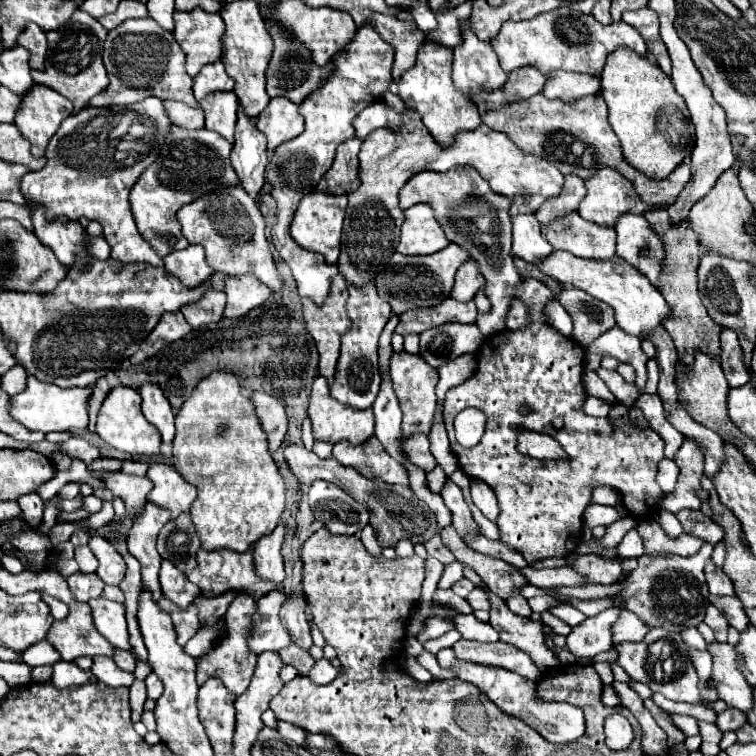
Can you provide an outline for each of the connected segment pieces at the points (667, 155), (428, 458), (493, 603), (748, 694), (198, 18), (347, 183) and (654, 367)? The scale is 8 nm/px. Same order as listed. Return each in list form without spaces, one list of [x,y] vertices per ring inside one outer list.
[[[618,48],[608,56],[600,80],[602,80],[602,96],[608,104],[608,122],[622,144],[624,158],[636,170],[642,170],[646,176],[666,178],[666,174],[670,174],[674,166],[678,166],[678,162],[682,162],[694,148],[694,126],[690,122],[690,114],[686,110],[686,104],[682,102],[682,96],[674,90],[670,76],[666,76],[648,58],[636,54],[632,48]]]
[[[414,434],[414,436],[408,436],[408,438],[400,438],[400,446],[402,446],[402,454],[404,458],[422,468],[424,472],[430,472],[434,470],[436,462],[434,462],[434,456],[430,454],[430,444],[428,444],[428,436],[426,434]]]
[[[488,594],[488,598],[490,598],[490,624],[498,630],[500,640],[524,650],[542,672],[558,668],[560,662],[552,656],[552,652],[544,644],[542,622],[534,622],[530,618],[512,614],[506,602],[496,594]]]
[[[712,642],[708,644],[708,652],[714,658],[712,680],[718,686],[718,696],[730,708],[740,712],[748,712],[754,708],[754,690],[746,682],[744,674],[738,668],[738,652],[730,644]]]
[[[204,10],[174,12],[174,38],[186,54],[186,72],[196,76],[202,66],[220,60],[220,36],[224,22],[220,14],[206,14]]]
[[[360,138],[346,140],[346,142],[342,142],[342,146],[338,146],[334,164],[322,176],[322,180],[316,184],[316,192],[350,194],[360,186],[360,182],[358,182],[358,152],[360,152],[360,146],[362,146]]]
[[[654,358],[647,362],[647,372],[648,380],[646,384],[646,392],[652,392],[652,394],[656,394],[660,370]]]

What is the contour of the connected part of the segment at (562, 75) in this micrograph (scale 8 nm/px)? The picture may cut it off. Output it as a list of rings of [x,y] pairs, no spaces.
[[[554,70],[548,74],[548,82],[542,90],[546,98],[562,98],[564,102],[578,100],[588,94],[600,92],[600,80],[596,76],[588,76],[564,70]]]

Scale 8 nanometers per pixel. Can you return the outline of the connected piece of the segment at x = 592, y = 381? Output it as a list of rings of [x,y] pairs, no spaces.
[[[585,371],[584,373],[584,388],[588,394],[592,394],[592,396],[598,396],[598,398],[602,398],[602,400],[606,400],[606,402],[616,402],[614,400],[614,396],[610,394],[610,390],[606,388],[606,384],[598,378],[598,375],[595,371]]]

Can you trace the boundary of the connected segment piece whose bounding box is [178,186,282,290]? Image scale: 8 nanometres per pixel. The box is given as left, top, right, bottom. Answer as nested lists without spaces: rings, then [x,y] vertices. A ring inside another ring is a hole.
[[[240,186],[230,188],[228,196],[220,196],[220,204],[222,204],[222,208],[216,210],[214,214],[222,212],[222,216],[218,216],[220,220],[216,220],[216,222],[212,222],[212,218],[208,216],[208,210],[212,210],[212,208],[210,208],[210,202],[206,202],[204,198],[182,206],[178,210],[178,222],[182,226],[182,236],[190,244],[204,246],[206,260],[212,266],[212,270],[224,272],[230,276],[254,274],[270,290],[280,290],[282,278],[274,266],[270,242],[266,238],[266,222],[264,222],[264,216],[260,212],[258,204]]]

